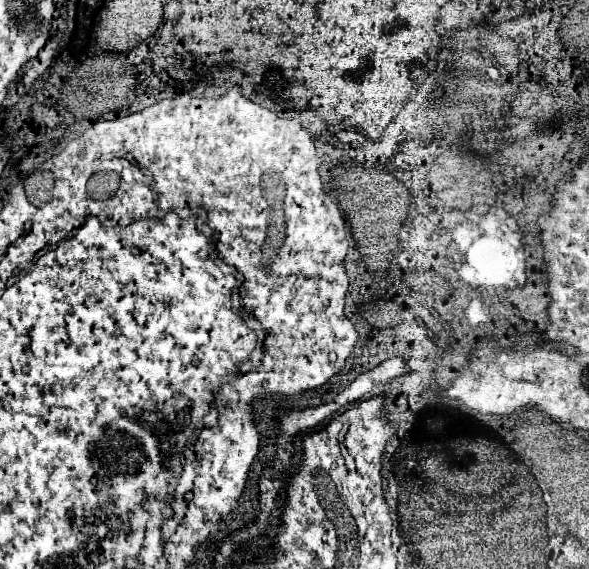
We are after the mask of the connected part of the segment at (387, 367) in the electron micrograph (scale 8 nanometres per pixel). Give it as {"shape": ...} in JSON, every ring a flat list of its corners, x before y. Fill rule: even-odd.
{"shape":[[390,358,380,366,376,366,374,370,376,370,376,378,382,378,382,382,390,382,394,376,408,372,404,358]]}

